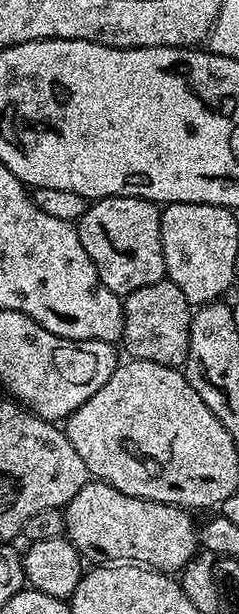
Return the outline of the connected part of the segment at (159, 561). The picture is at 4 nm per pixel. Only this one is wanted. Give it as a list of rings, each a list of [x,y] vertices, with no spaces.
[[[100,480],[87,481],[64,506],[65,536],[90,563],[129,563],[177,574],[196,556],[200,533],[185,508],[134,498]]]

